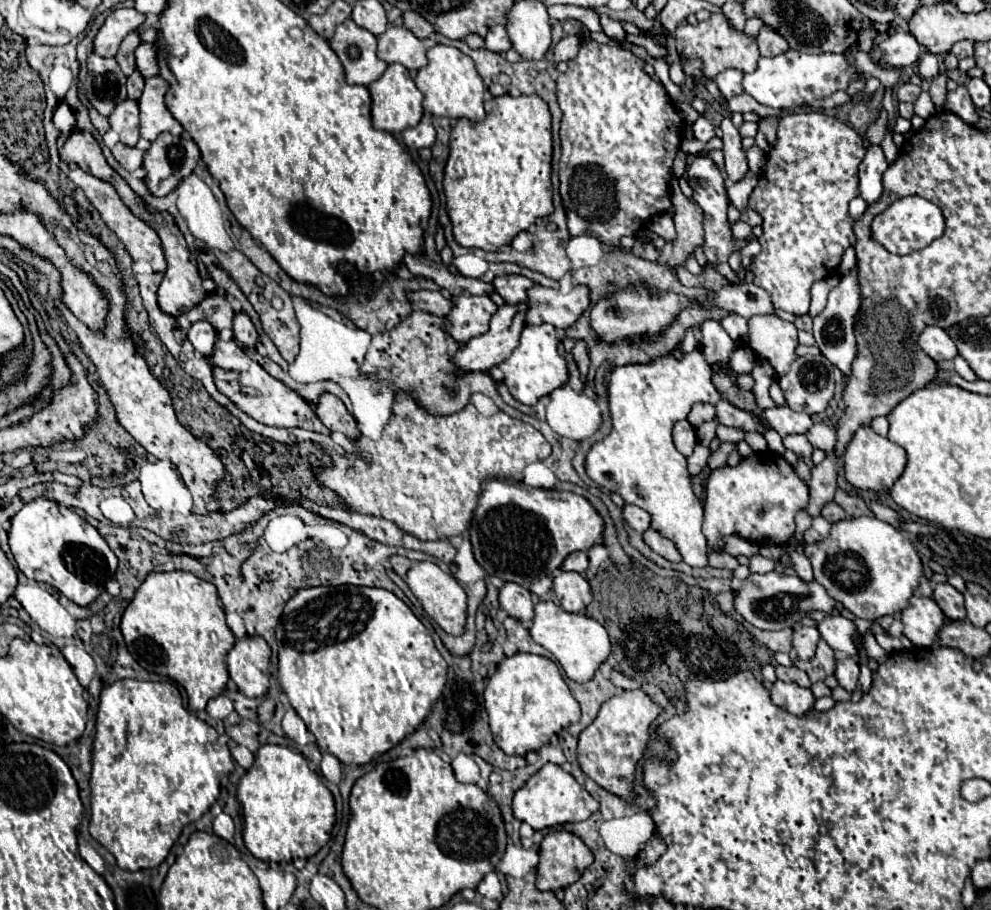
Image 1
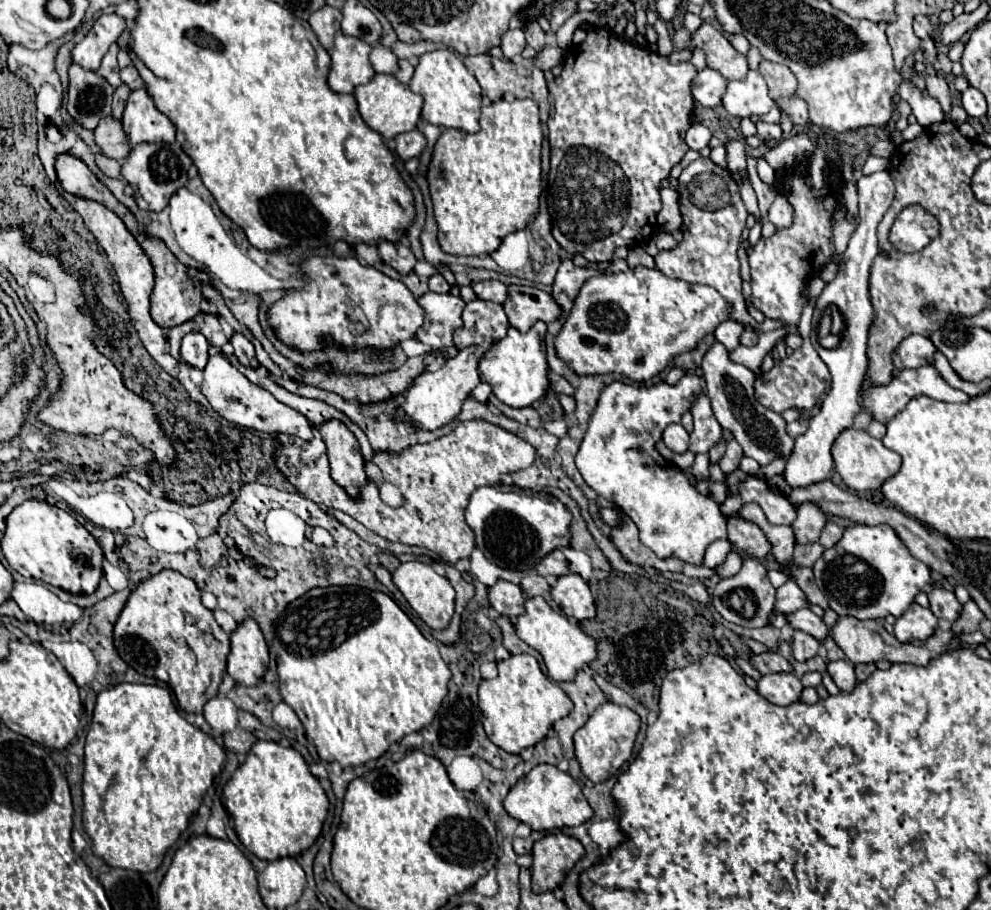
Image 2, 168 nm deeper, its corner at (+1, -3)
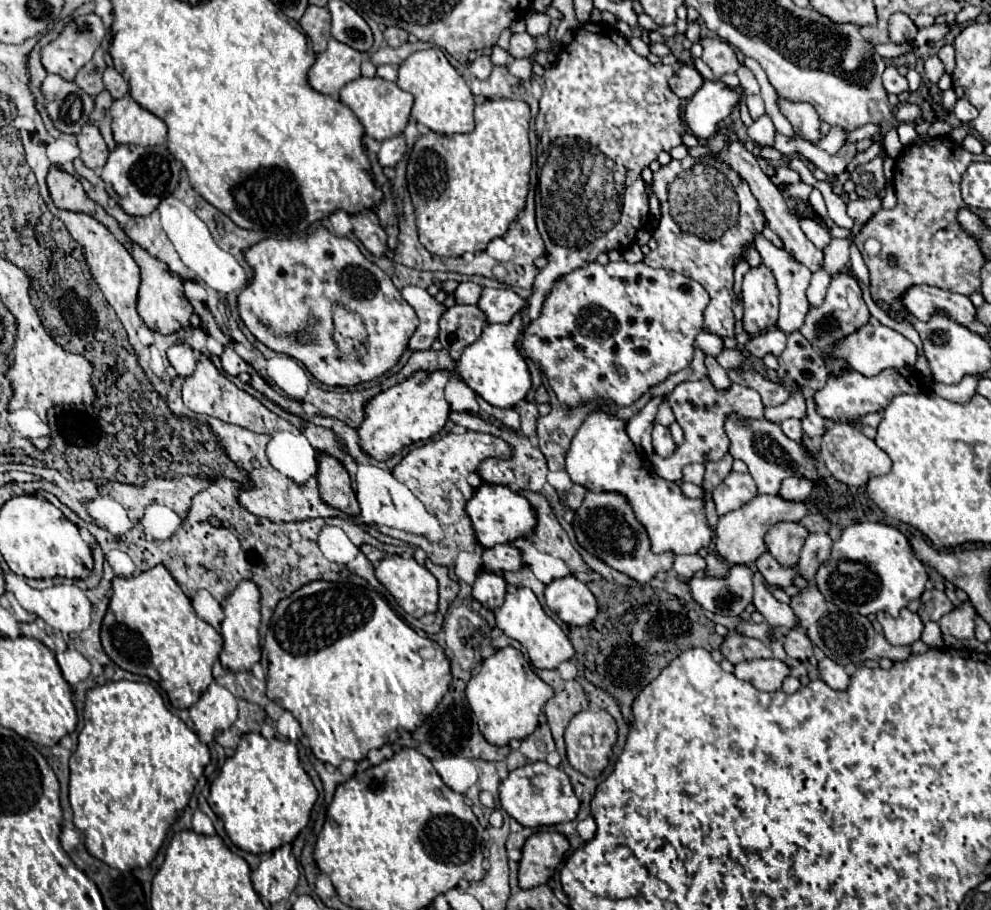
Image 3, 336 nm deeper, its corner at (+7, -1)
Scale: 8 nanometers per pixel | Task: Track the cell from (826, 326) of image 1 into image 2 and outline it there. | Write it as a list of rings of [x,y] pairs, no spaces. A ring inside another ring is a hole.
[[[875,172],[869,176],[861,176],[857,180],[859,192],[859,224],[849,240],[849,246],[843,254],[841,272],[825,286],[823,294],[813,312],[813,328],[811,328],[811,344],[821,356],[821,360],[829,366],[833,376],[833,384],[825,400],[821,402],[821,412],[809,420],[809,428],[805,434],[795,438],[793,454],[785,468],[785,480],[791,488],[809,486],[821,480],[827,480],[833,472],[833,456],[831,448],[837,436],[851,428],[853,418],[861,412],[861,382],[867,370],[867,332],[873,322],[873,306],[869,302],[869,268],[873,258],[877,256],[877,224],[893,202],[895,186],[889,172]]]

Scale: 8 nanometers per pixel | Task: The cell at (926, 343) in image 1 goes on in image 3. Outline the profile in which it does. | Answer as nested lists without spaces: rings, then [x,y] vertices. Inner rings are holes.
[[[875,320],[863,324],[861,328],[857,328],[853,334],[845,336],[843,340],[839,340],[833,350],[831,350],[831,358],[835,360],[845,360],[847,368],[863,374],[863,376],[875,376],[885,368],[913,368],[917,362],[917,348],[913,342],[909,342],[905,336],[901,336],[899,332],[879,324]]]

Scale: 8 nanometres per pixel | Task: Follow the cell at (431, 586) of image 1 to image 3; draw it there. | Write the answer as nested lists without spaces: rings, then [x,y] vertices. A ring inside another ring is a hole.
[[[387,556],[375,566],[375,576],[391,592],[391,596],[407,614],[415,618],[423,618],[425,614],[437,612],[437,580],[425,566],[417,564],[413,558]]]

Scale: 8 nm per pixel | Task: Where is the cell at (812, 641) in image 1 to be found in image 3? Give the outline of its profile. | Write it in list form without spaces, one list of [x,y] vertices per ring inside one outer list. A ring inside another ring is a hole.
[[[791,628],[791,632],[785,638],[785,652],[791,658],[797,658],[803,662],[813,656],[813,644],[805,636],[805,632],[801,632],[801,628]]]

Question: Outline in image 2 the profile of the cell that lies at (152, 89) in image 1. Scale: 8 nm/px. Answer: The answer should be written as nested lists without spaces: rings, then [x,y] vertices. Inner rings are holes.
[[[145,88],[129,96],[123,112],[123,130],[133,146],[141,142],[175,142],[175,124],[157,110]]]

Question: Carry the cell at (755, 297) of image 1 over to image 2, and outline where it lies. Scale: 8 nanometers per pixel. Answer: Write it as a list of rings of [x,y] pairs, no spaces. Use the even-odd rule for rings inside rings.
[[[635,268],[617,274],[599,274],[583,284],[579,298],[565,320],[565,326],[555,338],[555,348],[557,356],[565,360],[577,374],[617,372],[623,378],[641,382],[661,372],[677,354],[693,350],[705,334],[713,332],[729,318],[729,312],[731,306],[715,288],[673,280],[659,270]]]

